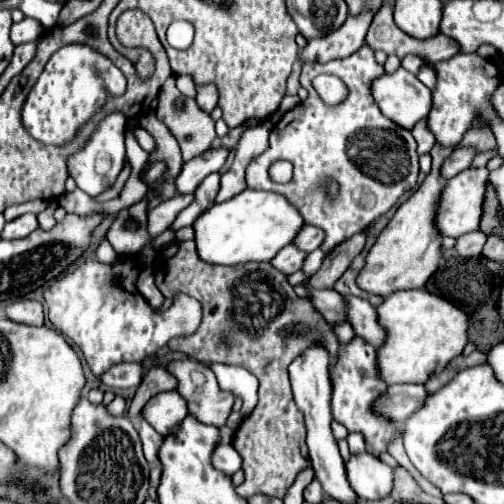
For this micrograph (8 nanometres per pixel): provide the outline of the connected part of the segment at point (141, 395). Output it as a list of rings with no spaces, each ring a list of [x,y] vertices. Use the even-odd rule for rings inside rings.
[[[153,367],[145,373],[137,393],[135,393],[135,399],[131,401],[131,407],[127,411],[127,415],[135,421],[141,413],[141,407],[145,407],[145,403],[157,395],[157,393],[163,393],[163,391],[171,391],[171,389],[177,389],[177,379],[173,379],[173,375],[169,375],[165,371],[165,367]]]

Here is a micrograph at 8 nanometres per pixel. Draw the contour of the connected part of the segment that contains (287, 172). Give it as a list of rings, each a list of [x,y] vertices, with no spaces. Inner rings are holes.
[[[277,161],[273,163],[273,167],[269,167],[269,177],[273,177],[275,183],[289,181],[291,173],[293,173],[293,165],[289,161]]]

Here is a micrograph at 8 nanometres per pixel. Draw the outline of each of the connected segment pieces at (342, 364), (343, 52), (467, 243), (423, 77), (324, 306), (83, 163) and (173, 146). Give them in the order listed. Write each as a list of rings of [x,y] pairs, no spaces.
[[[355,337],[349,345],[341,345],[339,359],[335,365],[331,365],[331,381],[333,381],[333,397],[331,397],[333,419],[345,425],[349,433],[361,433],[365,437],[367,453],[371,453],[373,457],[387,453],[389,443],[395,437],[401,437],[403,429],[391,419],[385,419],[383,415],[373,411],[375,399],[379,399],[389,389],[389,385],[381,379],[377,371],[377,349],[365,343],[361,337]]]
[[[361,13],[357,17],[349,15],[345,25],[341,25],[331,35],[307,41],[307,47],[299,53],[301,65],[305,65],[305,63],[327,63],[333,59],[349,57],[351,53],[355,53],[357,49],[363,47],[371,19],[373,19],[371,13]]]
[[[481,229],[469,231],[469,233],[465,233],[465,235],[461,235],[461,237],[457,239],[455,249],[457,249],[457,253],[459,253],[461,257],[477,257],[477,255],[481,255],[481,251],[483,251],[485,239],[487,239],[487,235],[485,235]]]
[[[425,61],[425,63],[423,63],[423,67],[421,67],[421,69],[419,69],[419,73],[417,73],[417,79],[419,79],[423,85],[427,85],[429,89],[433,89],[433,87],[437,85],[437,71],[435,71],[433,63]]]
[[[309,287],[309,297],[313,299],[315,309],[321,315],[325,315],[325,319],[329,323],[343,323],[343,321],[347,321],[347,315],[345,315],[345,299],[335,289],[317,291],[317,289],[311,289]]]
[[[113,113],[101,121],[99,129],[93,133],[87,147],[69,157],[69,175],[75,179],[77,187],[83,189],[87,195],[97,197],[103,191],[111,189],[117,181],[123,165],[125,165],[125,127],[127,119],[121,113]]]
[[[149,111],[147,115],[143,115],[143,117],[139,119],[139,125],[141,125],[143,129],[147,129],[147,131],[155,137],[155,141],[157,141],[157,151],[149,155],[147,165],[149,165],[151,161],[163,159],[163,161],[167,161],[167,165],[169,165],[167,171],[165,171],[165,175],[177,177],[179,171],[181,171],[181,165],[183,165],[181,149],[179,149],[177,139],[173,139],[171,131],[165,127],[165,123],[161,123],[161,121],[157,119],[157,115],[155,115],[153,111]]]

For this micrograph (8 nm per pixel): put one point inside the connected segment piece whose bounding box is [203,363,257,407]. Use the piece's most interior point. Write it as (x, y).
(240, 382)

